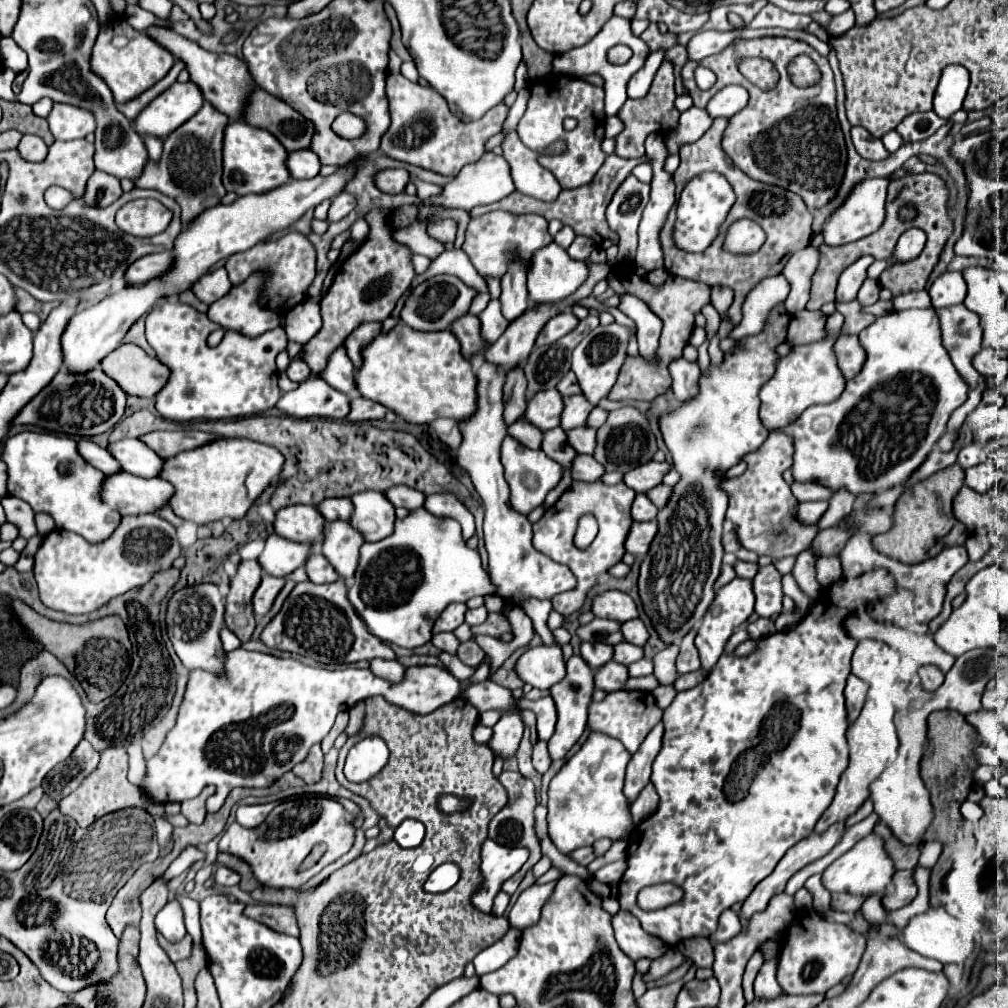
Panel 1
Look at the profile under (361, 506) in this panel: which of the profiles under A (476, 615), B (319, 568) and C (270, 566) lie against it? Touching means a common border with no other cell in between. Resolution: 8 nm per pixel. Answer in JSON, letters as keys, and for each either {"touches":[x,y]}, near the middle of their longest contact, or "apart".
{"A":"apart","B":"apart","C":"apart"}

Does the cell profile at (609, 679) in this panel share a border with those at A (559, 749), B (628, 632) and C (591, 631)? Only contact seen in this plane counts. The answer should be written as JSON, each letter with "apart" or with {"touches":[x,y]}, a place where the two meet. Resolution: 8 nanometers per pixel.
{"A":{"touches":[593,679]},"B":"apart","C":"apart"}

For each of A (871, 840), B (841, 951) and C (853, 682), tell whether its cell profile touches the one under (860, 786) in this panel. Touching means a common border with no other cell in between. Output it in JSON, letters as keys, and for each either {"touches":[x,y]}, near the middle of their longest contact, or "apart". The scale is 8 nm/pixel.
{"A":"apart","B":"apart","C":{"touches":[858,715]}}

